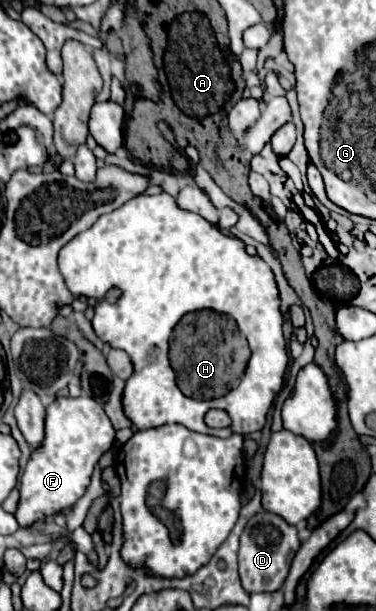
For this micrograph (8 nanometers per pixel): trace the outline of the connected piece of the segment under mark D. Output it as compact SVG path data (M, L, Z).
M261 511L253 519L249 519L241 535L241 547L239 547L239 575L243 589L249 595L279 591L289 575L289 567L295 553L299 551L299 545L301 541L297 537L297 529L285 523L279 515Z

